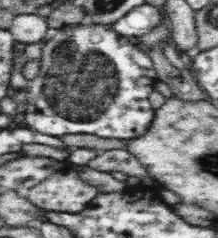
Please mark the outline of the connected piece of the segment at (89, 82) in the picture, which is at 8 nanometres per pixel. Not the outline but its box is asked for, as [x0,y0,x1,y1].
[24,23,158,139]

